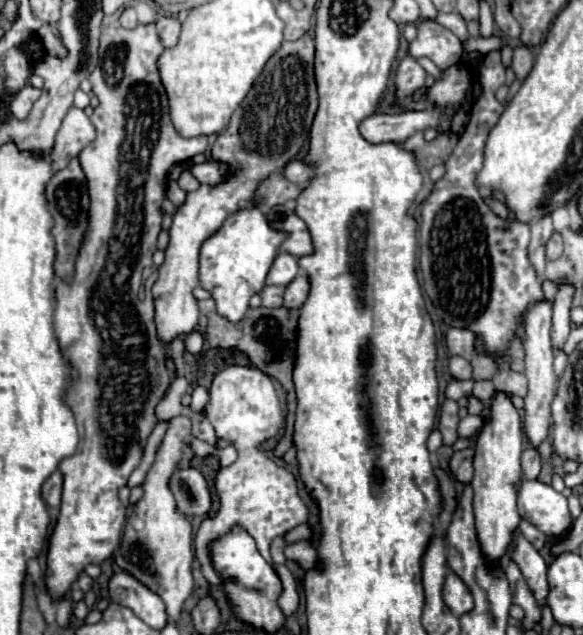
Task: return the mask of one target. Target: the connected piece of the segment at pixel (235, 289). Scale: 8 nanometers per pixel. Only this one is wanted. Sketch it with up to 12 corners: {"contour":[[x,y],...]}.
{"contour":[[258,208],[200,248],[200,286],[240,322],[286,234]]}

